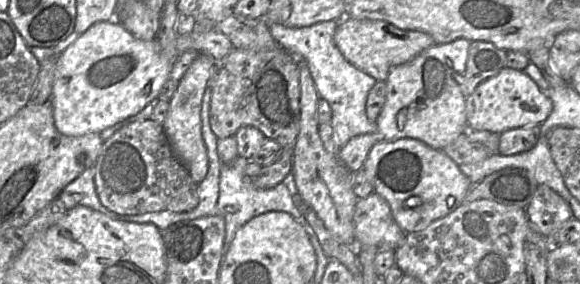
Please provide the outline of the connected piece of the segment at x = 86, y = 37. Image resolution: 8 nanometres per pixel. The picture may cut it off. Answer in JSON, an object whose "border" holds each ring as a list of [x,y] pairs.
{"border":[[[116,20],[98,22],[80,35],[57,56],[56,72],[50,102],[54,124],[66,136],[101,134],[107,128],[136,115],[152,101],[157,101],[161,88],[170,78],[176,60],[171,63],[157,40],[143,41],[135,38]]]}

